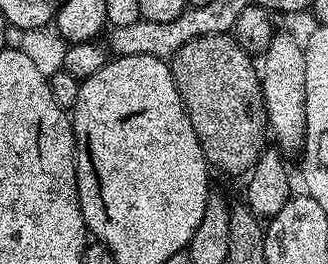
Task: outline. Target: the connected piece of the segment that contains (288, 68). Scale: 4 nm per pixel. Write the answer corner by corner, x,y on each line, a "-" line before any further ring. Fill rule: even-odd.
275,33
272,44
260,56
262,95
266,101
266,121
272,142
283,155
301,151
306,145
306,93
304,92
304,60
301,41
290,34

